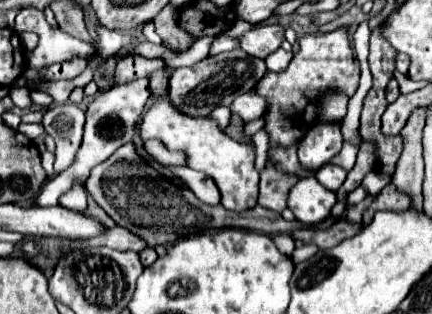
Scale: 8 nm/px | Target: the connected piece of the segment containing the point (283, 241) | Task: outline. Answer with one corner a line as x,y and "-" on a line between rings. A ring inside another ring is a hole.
280,235
280,239
274,239
276,247
280,249
280,253
284,253
286,257
292,257
292,251
294,251
294,241
290,235

